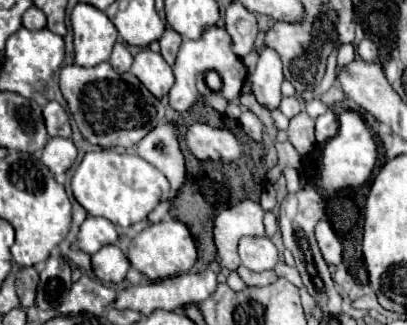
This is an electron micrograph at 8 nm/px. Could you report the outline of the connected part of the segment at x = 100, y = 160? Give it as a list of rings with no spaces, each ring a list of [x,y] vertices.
[[[111,150],[85,154],[73,174],[71,188],[75,200],[91,216],[103,216],[121,228],[145,220],[159,202],[169,198],[169,182],[159,170],[137,154],[117,154]]]

